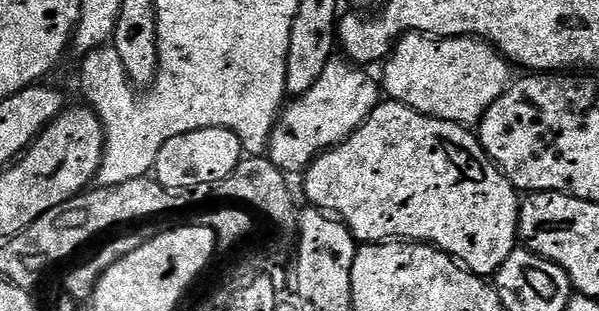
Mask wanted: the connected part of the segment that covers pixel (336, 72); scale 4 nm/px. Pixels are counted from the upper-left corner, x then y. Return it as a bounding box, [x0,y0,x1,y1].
[267,57,382,174]

